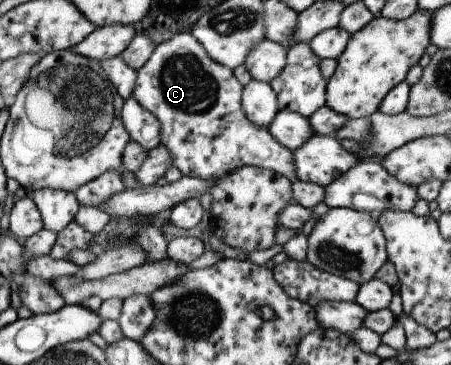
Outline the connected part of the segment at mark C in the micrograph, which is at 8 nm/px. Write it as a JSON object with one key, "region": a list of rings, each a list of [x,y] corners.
{"region":[[[190,32],[177,33],[168,41],[155,45],[149,59],[135,72],[132,99],[159,121],[159,143],[170,152],[171,165],[182,176],[214,180],[242,166],[252,166],[272,170],[291,183],[298,180],[292,152],[282,147],[267,129],[256,127],[245,118],[241,108],[243,86],[234,78],[229,67],[220,65],[207,56]]]}

